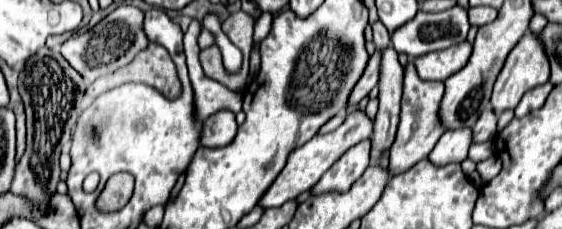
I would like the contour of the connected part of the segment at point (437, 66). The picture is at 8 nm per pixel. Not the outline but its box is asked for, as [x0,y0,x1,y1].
[414,41,472,81]

